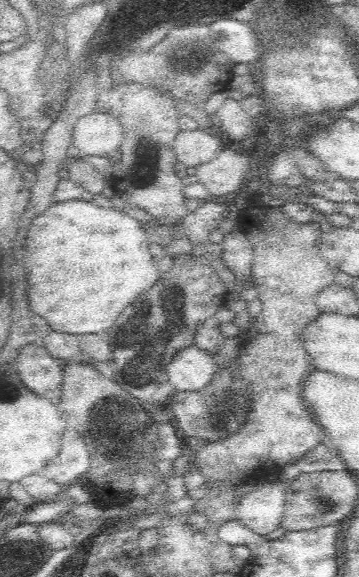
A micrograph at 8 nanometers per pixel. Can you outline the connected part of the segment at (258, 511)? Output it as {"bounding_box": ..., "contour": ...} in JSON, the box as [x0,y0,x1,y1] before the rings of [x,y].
{"bounding_box":[236,480,287,536],"contour":[[[282,480],[279,482],[262,482],[255,485],[250,493],[242,497],[242,501],[236,510],[236,521],[260,536],[275,531],[280,526],[284,515],[287,486]]]}

